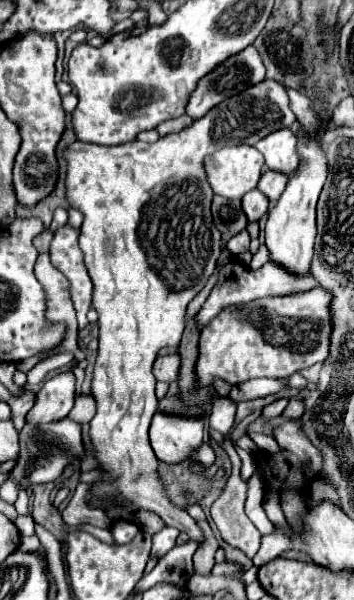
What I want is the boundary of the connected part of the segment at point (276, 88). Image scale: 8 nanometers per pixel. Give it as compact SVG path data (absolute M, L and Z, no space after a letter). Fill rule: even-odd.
M265 79L263 83L247 87L247 91L215 105L205 117L193 121L189 129L165 135L157 143L149 145L143 141L131 141L117 147L105 147L73 141L63 149L63 159L67 161L65 197L69 207L83 213L79 247L93 281L93 307L99 315L99 353L93 369L93 397L97 401L97 413L91 419L91 441L95 445L95 455L105 469L105 477L97 483L93 499L117 495L117 499L131 503L127 505L129 513L141 509L155 511L167 527L185 531L199 543L203 541L201 529L189 513L183 513L179 507L171 505L157 477L157 459L147 435L151 417L159 407L151 365L159 349L179 347L185 329L185 309L213 275L221 251L221 233L213 227L209 209L213 191L207 183L201 161L225 145L255 145L265 135L291 127L293 123L295 115L289 109L289 99L283 85L273 79ZM159 271L175 271L175 285L161 277Z

